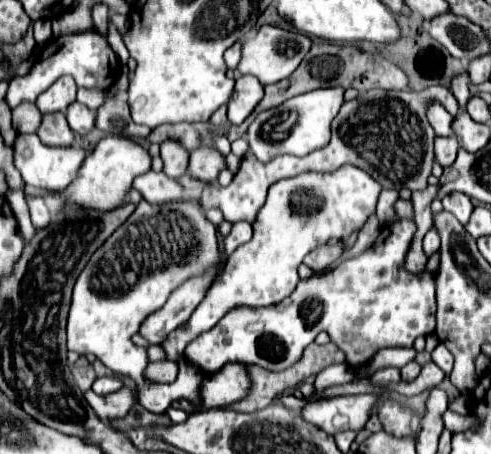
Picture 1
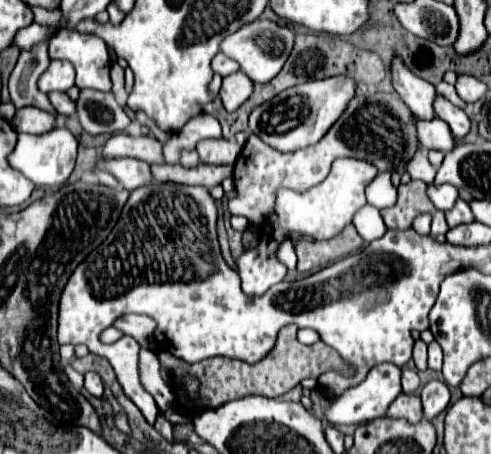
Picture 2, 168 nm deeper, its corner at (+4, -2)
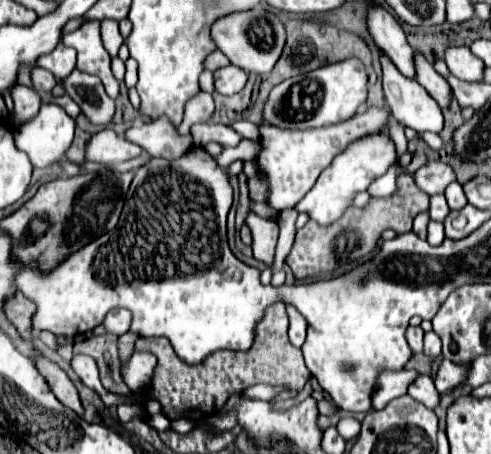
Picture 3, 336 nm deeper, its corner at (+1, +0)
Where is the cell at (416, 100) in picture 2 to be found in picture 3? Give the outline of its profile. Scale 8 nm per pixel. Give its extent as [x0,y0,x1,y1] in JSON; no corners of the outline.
[366,6,414,78]

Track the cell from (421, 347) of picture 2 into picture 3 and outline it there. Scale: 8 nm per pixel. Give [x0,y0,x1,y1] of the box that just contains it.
[406,326,424,354]

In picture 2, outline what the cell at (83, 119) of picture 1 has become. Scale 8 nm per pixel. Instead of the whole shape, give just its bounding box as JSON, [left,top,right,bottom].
[49,92,77,118]

